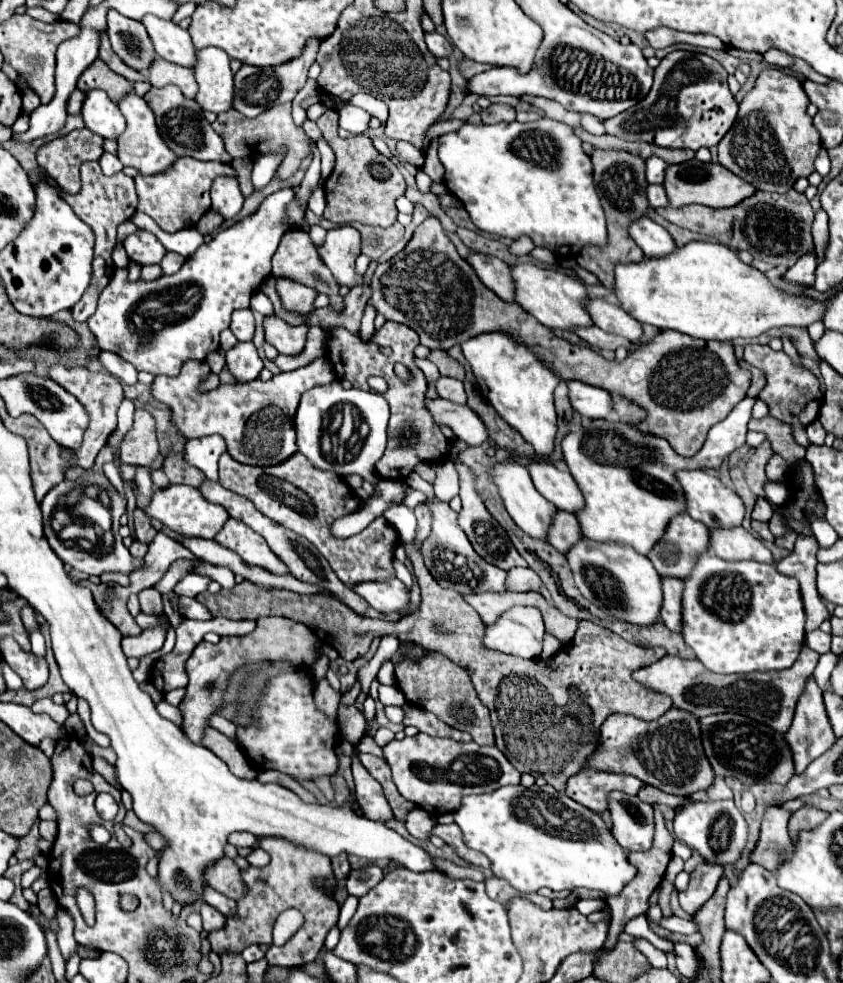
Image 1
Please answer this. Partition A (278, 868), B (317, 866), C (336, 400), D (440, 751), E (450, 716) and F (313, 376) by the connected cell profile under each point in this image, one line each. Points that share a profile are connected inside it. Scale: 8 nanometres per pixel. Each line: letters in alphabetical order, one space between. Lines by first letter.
A B
C
D
E
F

